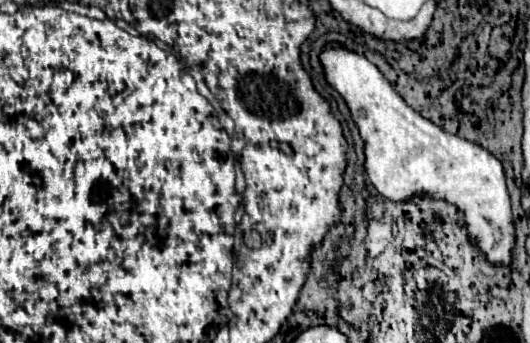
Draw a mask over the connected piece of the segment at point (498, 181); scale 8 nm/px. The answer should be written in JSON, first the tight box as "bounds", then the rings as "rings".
{"bounds":[318,41,514,263],"rings":[[[332,41],[318,59],[324,69],[324,79],[340,93],[352,113],[364,141],[364,169],[378,193],[392,201],[428,195],[454,203],[464,211],[468,233],[484,251],[486,259],[490,263],[510,263],[514,225],[502,163],[480,145],[450,135],[412,111],[364,55]]]}

